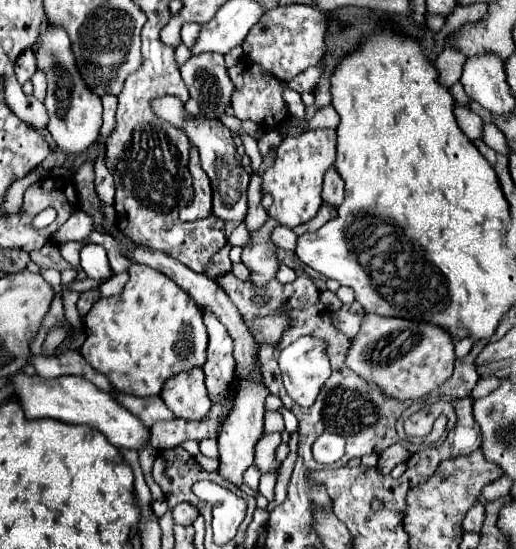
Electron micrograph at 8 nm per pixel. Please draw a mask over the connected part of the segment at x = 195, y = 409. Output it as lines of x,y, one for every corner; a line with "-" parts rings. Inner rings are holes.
189,371
187,375
175,375
175,379
169,379
167,387
163,387
161,397
165,405
185,421
201,421
207,417
211,409
203,371

